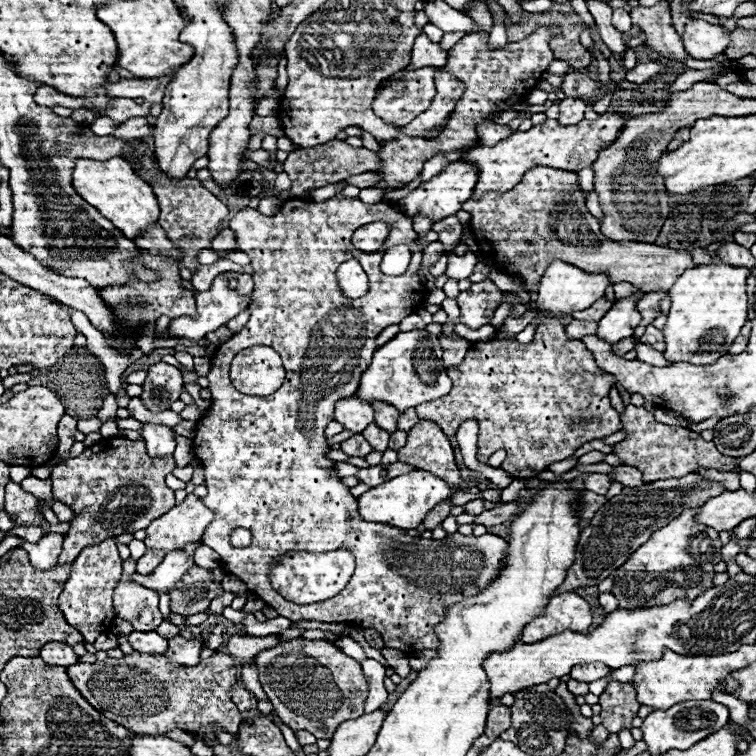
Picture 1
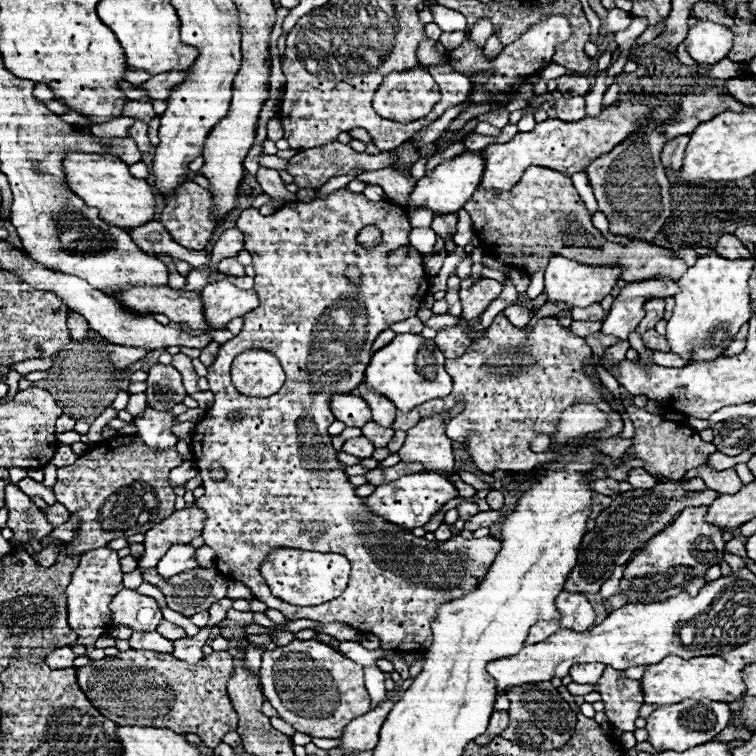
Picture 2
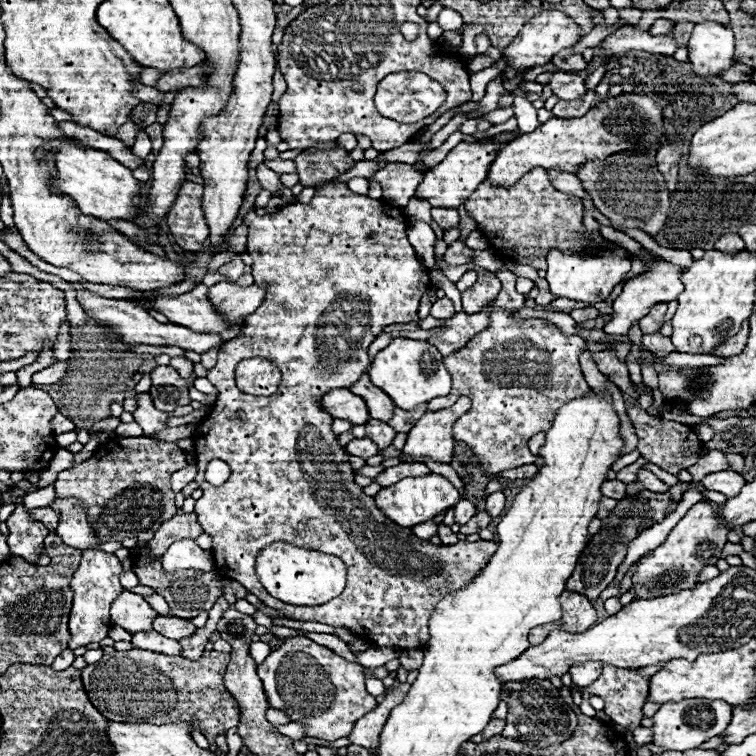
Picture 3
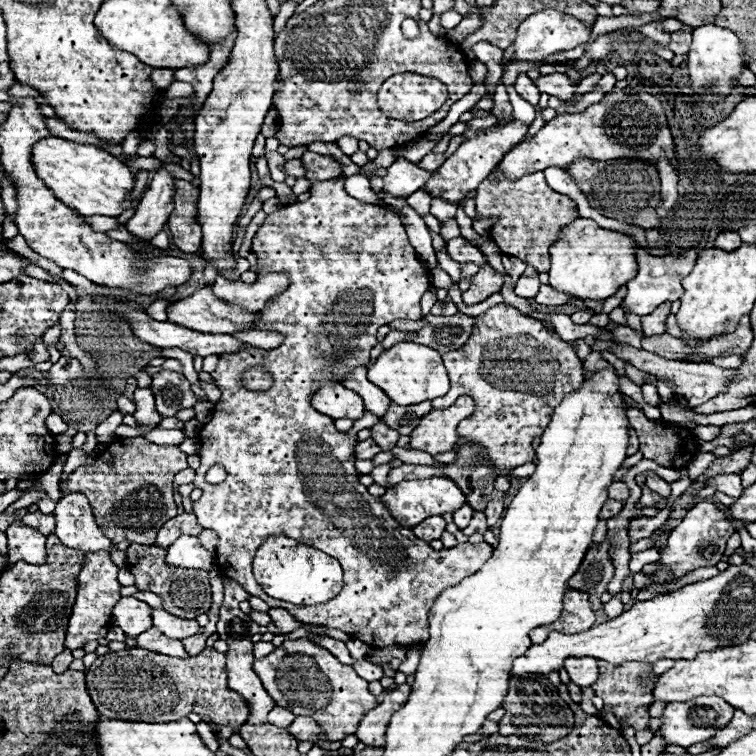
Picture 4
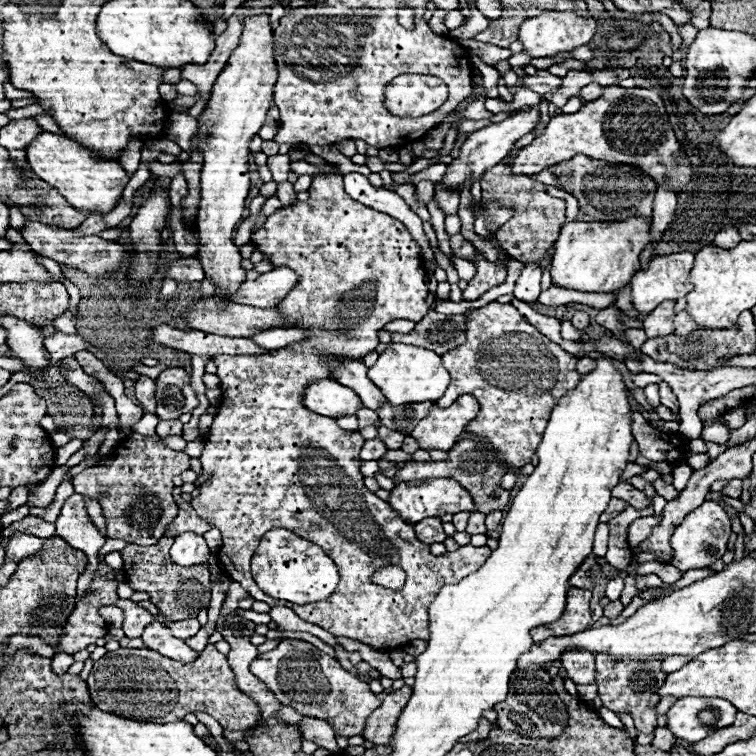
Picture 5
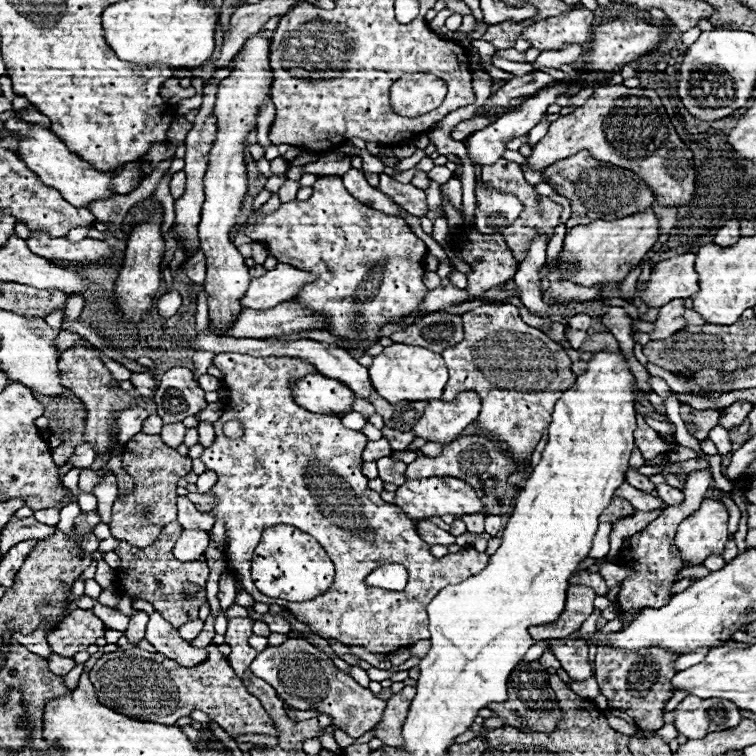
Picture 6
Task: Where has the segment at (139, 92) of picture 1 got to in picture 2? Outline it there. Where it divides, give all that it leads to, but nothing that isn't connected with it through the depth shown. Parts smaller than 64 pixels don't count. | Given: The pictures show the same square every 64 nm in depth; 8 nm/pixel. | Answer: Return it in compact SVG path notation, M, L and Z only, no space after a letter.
M164 72L160 76L152 76L150 80L146 80L140 86L134 86L134 88L146 92L150 96L150 100L166 100L172 86L180 84L182 78L184 78L184 72Z

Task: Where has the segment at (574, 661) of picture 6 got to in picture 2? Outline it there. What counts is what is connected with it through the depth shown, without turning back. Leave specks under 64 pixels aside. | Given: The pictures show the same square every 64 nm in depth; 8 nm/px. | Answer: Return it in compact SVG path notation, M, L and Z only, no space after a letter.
M576 664L570 668L570 676L576 684L596 684L604 670L604 664Z

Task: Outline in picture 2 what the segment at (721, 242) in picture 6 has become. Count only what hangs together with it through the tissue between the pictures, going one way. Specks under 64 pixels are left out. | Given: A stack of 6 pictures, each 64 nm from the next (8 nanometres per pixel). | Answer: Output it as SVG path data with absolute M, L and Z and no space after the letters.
M724 234L724 236L718 240L718 244L716 244L714 250L716 250L720 256L728 258L728 260L738 260L738 258L750 258L750 260L752 260L750 250L748 250L734 234Z

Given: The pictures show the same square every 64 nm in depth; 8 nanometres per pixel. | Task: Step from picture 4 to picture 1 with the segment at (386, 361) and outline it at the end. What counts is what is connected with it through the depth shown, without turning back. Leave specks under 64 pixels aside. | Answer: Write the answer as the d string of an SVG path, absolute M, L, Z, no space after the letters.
M410 330L398 332L390 342L374 352L368 370L360 378L356 396L366 404L380 400L398 408L400 412L406 412L408 408L416 408L418 404L446 396L450 388L452 382L442 366L442 348L438 336L430 334L428 330Z

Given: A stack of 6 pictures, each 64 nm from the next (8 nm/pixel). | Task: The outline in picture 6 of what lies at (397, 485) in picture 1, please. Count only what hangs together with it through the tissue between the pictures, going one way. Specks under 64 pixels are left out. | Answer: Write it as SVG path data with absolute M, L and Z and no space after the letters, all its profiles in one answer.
M452 476L406 480L402 486L398 486L394 504L396 504L410 520L424 520L424 518L444 516L444 514L464 516L464 514L478 514L478 512L484 512L482 502L478 500L476 492L474 492L464 480L452 478Z

